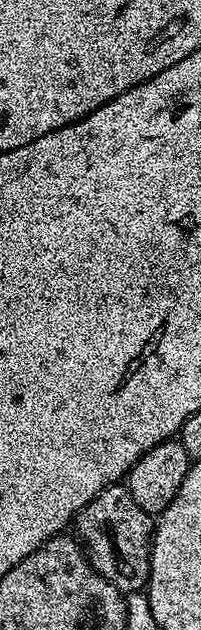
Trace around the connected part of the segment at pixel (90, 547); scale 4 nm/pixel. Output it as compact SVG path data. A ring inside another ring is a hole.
M124 483L105 485L104 490L90 499L74 518L75 536L92 564L92 570L102 574L125 595L139 593L148 584L153 532L153 514L142 511L142 507L134 503L134 495L130 495ZM104 529L108 529L108 537L104 537Z

